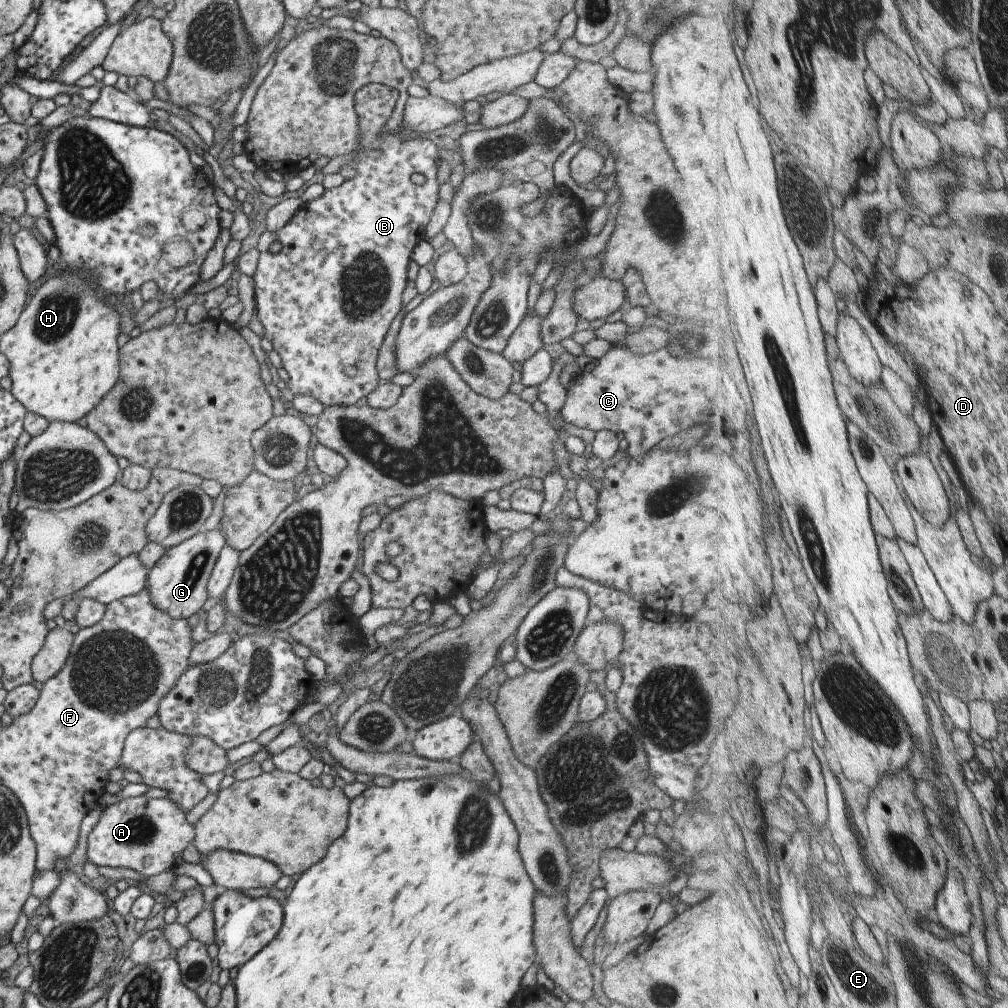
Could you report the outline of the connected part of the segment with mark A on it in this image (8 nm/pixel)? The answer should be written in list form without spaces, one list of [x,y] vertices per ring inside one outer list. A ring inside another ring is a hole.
[[[144,795],[125,797],[101,807],[101,815],[86,837],[87,861],[95,866],[131,868],[146,877],[170,870],[175,858],[185,850],[194,837],[194,825],[185,820],[183,810],[169,798],[151,799]]]

